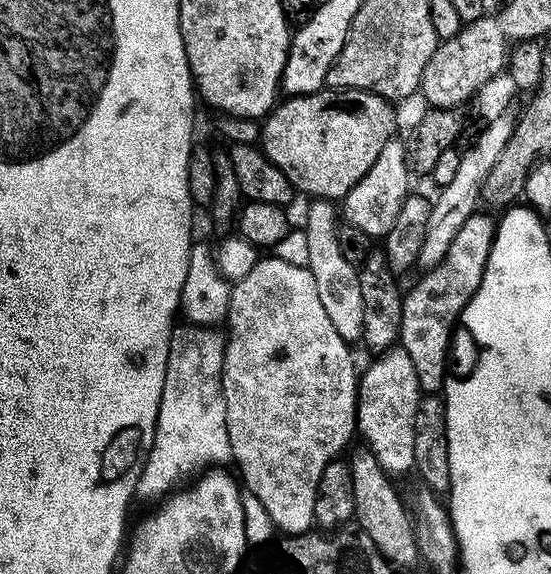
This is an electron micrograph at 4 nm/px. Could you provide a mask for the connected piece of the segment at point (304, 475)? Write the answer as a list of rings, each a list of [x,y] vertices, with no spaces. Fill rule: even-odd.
[[[273,255],[263,256],[244,275],[244,279],[233,282],[232,291],[229,290],[230,310],[228,324],[230,323],[230,337],[225,338],[226,354],[222,364],[222,390],[224,391],[224,403],[226,404],[226,422],[228,423],[228,439],[230,440],[230,451],[233,464],[242,468],[241,480],[246,480],[245,488],[252,495],[260,499],[265,511],[271,517],[273,523],[283,534],[293,535],[295,533],[307,532],[315,524],[313,504],[316,503],[317,485],[320,483],[321,473],[325,465],[335,460],[338,453],[350,441],[350,436],[356,433],[356,414],[358,407],[358,383],[359,374],[354,373],[354,361],[350,358],[351,346],[332,327],[332,319],[328,319],[328,311],[324,311],[324,303],[320,303],[320,295],[316,295],[316,279],[312,279],[309,269],[305,265],[293,265],[284,259]]]

